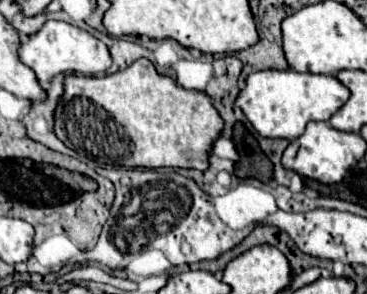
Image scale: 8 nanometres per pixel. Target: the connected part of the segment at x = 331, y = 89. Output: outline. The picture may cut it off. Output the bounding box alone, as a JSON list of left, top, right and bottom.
[237,69,351,141]

